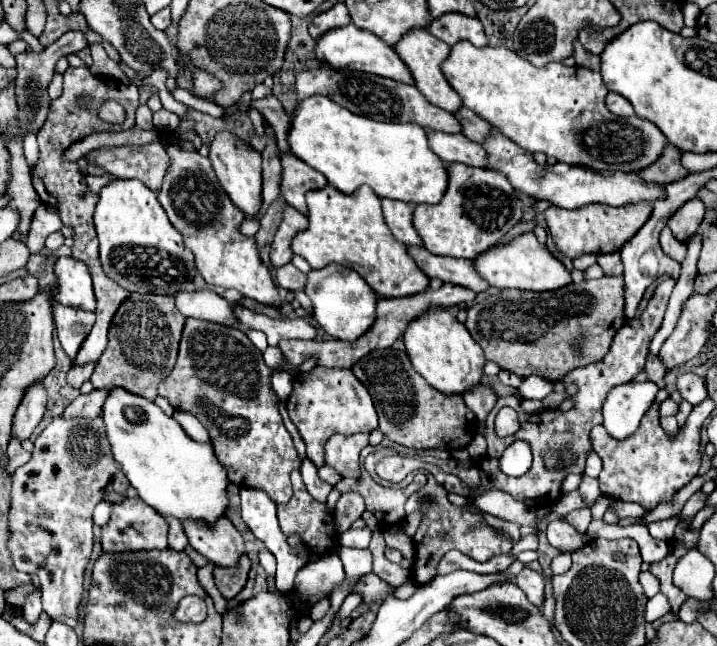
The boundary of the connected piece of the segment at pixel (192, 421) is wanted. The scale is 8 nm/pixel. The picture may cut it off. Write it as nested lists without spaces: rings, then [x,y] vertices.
[[[176,411],[176,413],[174,413],[174,419],[180,423],[180,427],[182,427],[192,439],[202,441],[202,443],[208,441],[208,433],[206,433],[204,425],[202,425],[194,415],[184,413],[184,411]]]

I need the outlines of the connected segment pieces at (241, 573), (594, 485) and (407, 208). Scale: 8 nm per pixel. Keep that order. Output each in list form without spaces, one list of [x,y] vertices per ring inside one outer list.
[[[248,557],[240,559],[240,567],[234,567],[234,569],[216,567],[214,569],[216,587],[220,589],[220,593],[226,599],[234,599],[244,589],[246,581],[248,581],[248,571],[250,571],[250,559]]]
[[[584,475],[582,483],[580,483],[580,495],[582,495],[582,501],[584,503],[594,503],[600,495],[600,489],[598,489],[598,479],[590,479],[588,475]]]
[[[392,199],[382,201],[382,211],[386,225],[390,227],[392,235],[402,241],[404,245],[414,245],[414,247],[424,247],[422,237],[416,233],[412,225],[412,215],[414,207],[410,203],[392,203]]]

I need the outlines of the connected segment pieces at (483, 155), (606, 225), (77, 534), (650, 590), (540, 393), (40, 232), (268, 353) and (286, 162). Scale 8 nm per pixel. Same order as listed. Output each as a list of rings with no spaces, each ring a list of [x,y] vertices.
[[[428,131],[432,151],[444,163],[464,163],[470,167],[488,169],[488,153],[482,145],[472,143],[464,135],[444,135],[436,131]]]
[[[638,203],[628,207],[608,207],[608,205],[584,205],[580,209],[560,209],[560,207],[548,207],[544,211],[548,231],[558,245],[558,249],[574,259],[582,253],[614,253],[620,251],[636,233],[638,229],[648,221],[652,215],[652,203]]]
[[[102,415],[94,419],[86,417],[54,417],[52,423],[42,431],[34,441],[34,453],[30,461],[18,467],[12,475],[12,499],[8,515],[8,551],[18,571],[36,575],[42,587],[42,609],[50,615],[52,621],[66,623],[76,627],[78,623],[78,605],[82,601],[82,583],[84,571],[90,563],[92,553],[92,511],[102,501],[108,491],[124,493],[128,481],[120,471],[120,465],[114,461],[110,443],[106,439],[106,429]]]
[[[644,571],[644,573],[640,575],[640,585],[644,587],[646,597],[654,597],[654,595],[660,591],[660,583],[658,583],[658,579],[656,579],[650,571]]]
[[[536,375],[526,377],[518,387],[518,395],[522,399],[532,399],[532,401],[542,401],[550,391],[552,391],[552,383]]]
[[[40,205],[32,217],[32,225],[30,225],[30,235],[26,239],[26,245],[30,249],[30,253],[40,253],[44,249],[44,239],[54,233],[54,231],[60,231],[62,229],[62,221],[60,221],[60,215],[56,213],[54,207],[50,205]]]
[[[268,347],[268,349],[264,351],[264,361],[268,363],[270,369],[278,371],[278,369],[282,369],[282,361],[284,361],[284,357],[280,355],[280,349],[278,349],[278,347]]]
[[[282,155],[282,193],[286,197],[286,201],[296,207],[298,211],[302,211],[304,215],[308,213],[306,207],[306,193],[312,189],[322,189],[328,185],[328,181],[324,179],[324,175],[320,175],[316,169],[312,169],[310,165],[306,165],[304,161],[300,161],[294,155]]]

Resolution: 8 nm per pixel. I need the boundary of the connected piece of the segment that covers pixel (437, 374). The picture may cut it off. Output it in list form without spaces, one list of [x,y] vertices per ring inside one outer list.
[[[432,307],[432,311],[426,311],[416,323],[410,323],[408,331],[404,331],[404,345],[414,369],[444,395],[464,395],[482,381],[486,365],[484,351],[470,337],[468,329],[446,309]]]

